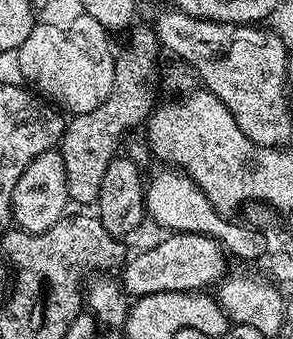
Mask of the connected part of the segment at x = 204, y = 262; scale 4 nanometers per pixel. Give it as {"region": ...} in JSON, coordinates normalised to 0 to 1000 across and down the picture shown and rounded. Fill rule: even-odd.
{"region":[[[638,684],[580,687],[563,699],[570,702],[495,735],[437,773],[420,814],[413,811],[413,835],[437,876],[471,882],[495,870],[556,861],[689,858],[706,850],[706,841],[727,835],[737,841],[765,823],[775,802],[775,794],[768,796],[768,740],[730,702]]]}

